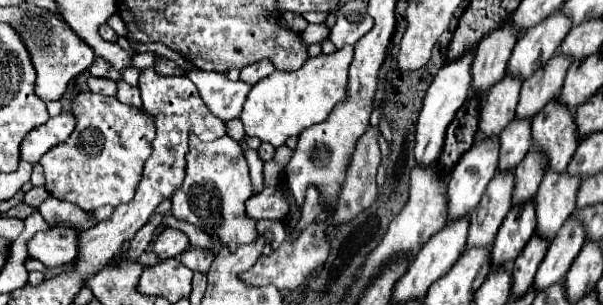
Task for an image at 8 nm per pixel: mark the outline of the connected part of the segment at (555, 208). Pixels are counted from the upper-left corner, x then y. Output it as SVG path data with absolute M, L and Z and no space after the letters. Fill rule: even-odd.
M547 171L537 193L535 193L535 215L537 227L535 235L543 237L551 243L567 221L567 217L575 209L575 193L579 189L579 177L571 177L567 173L553 173Z

